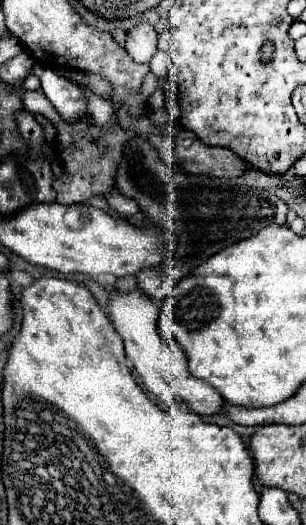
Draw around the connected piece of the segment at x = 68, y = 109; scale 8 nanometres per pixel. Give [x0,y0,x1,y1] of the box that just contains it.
[32,64,88,120]

